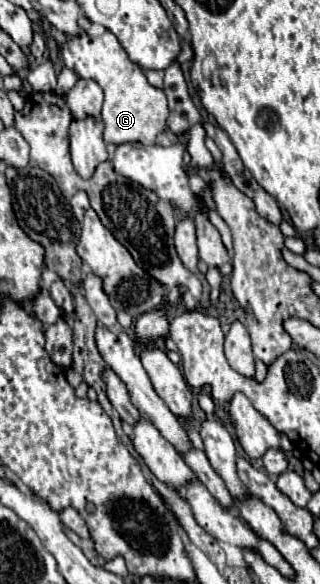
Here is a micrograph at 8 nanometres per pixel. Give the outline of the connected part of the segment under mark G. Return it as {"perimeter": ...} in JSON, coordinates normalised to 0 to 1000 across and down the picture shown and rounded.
{"perimeter":[[[334,51],[309,65],[284,65],[272,58],[222,62],[191,82],[191,99],[203,113],[228,120],[247,134],[297,137],[322,151],[328,175],[316,202],[328,212],[334,247],[478,247],[484,233],[516,223],[516,209],[528,199],[516,158],[459,140],[447,120],[397,99],[384,79],[366,72],[366,62],[353,55]]]}

